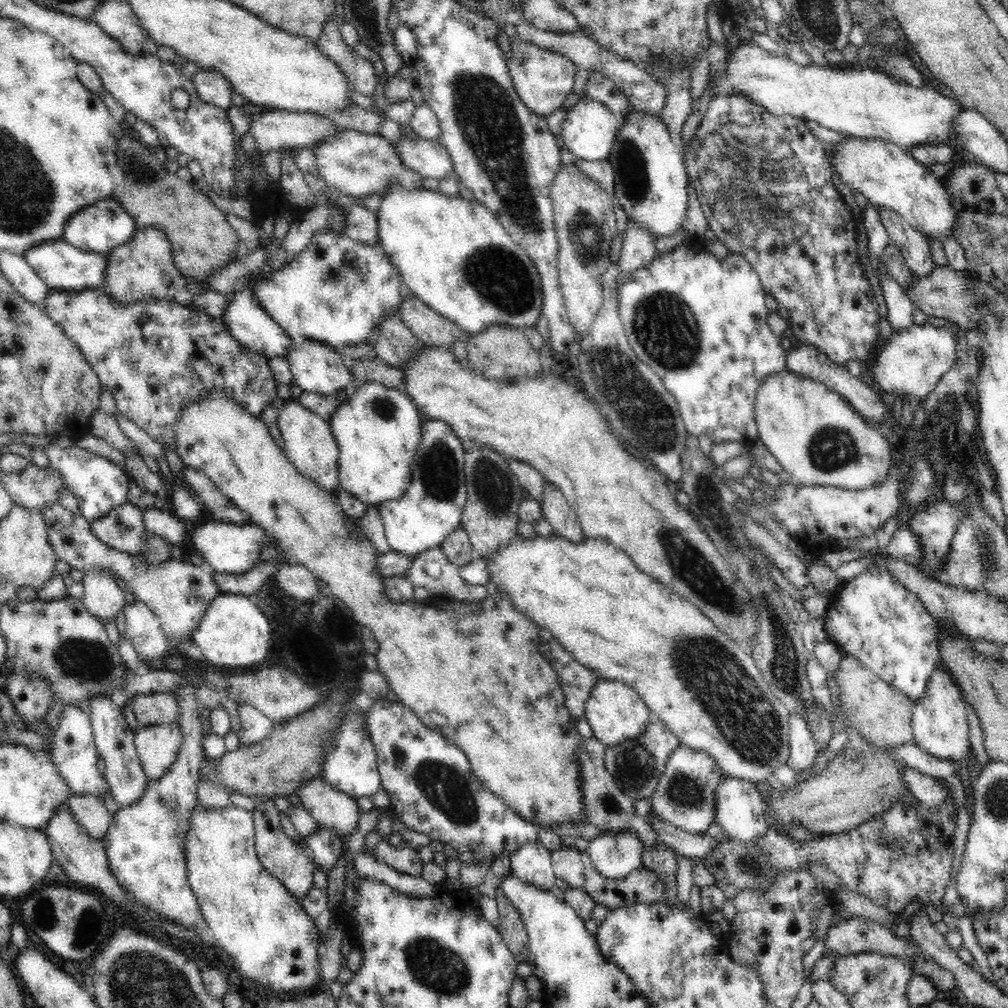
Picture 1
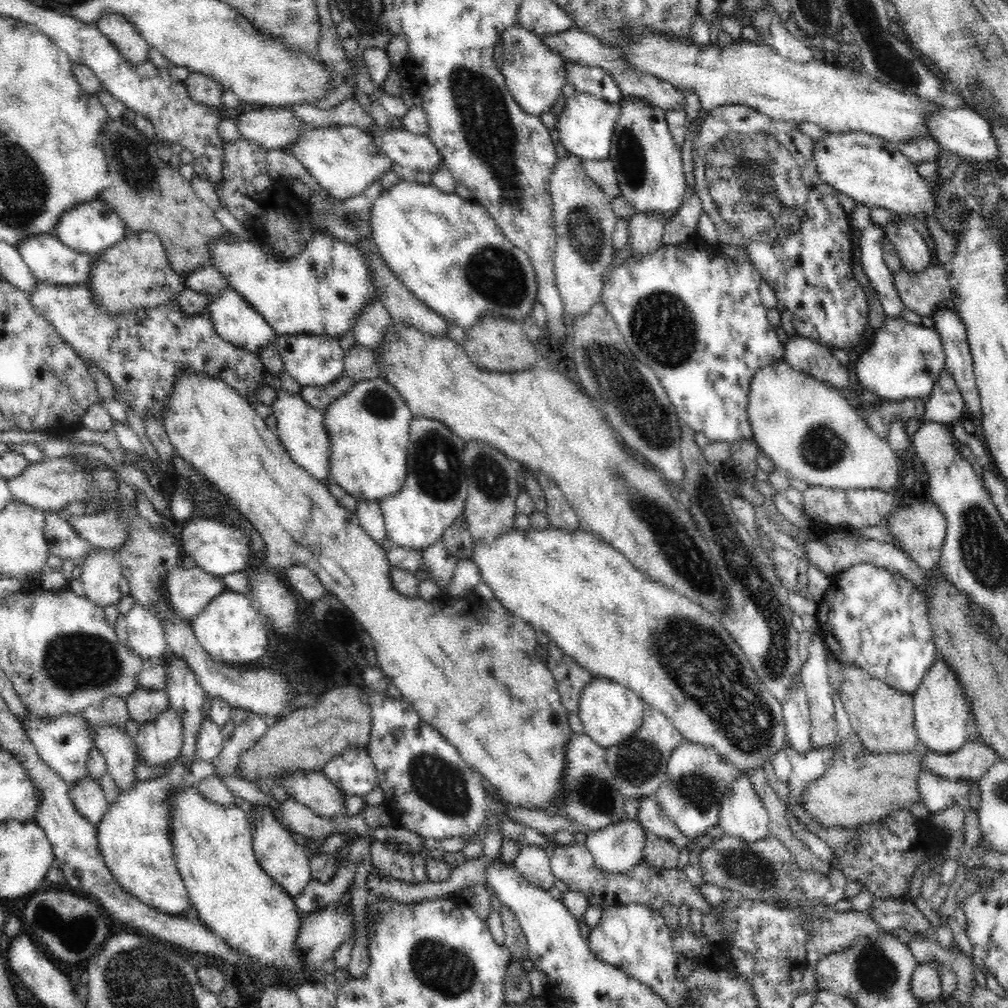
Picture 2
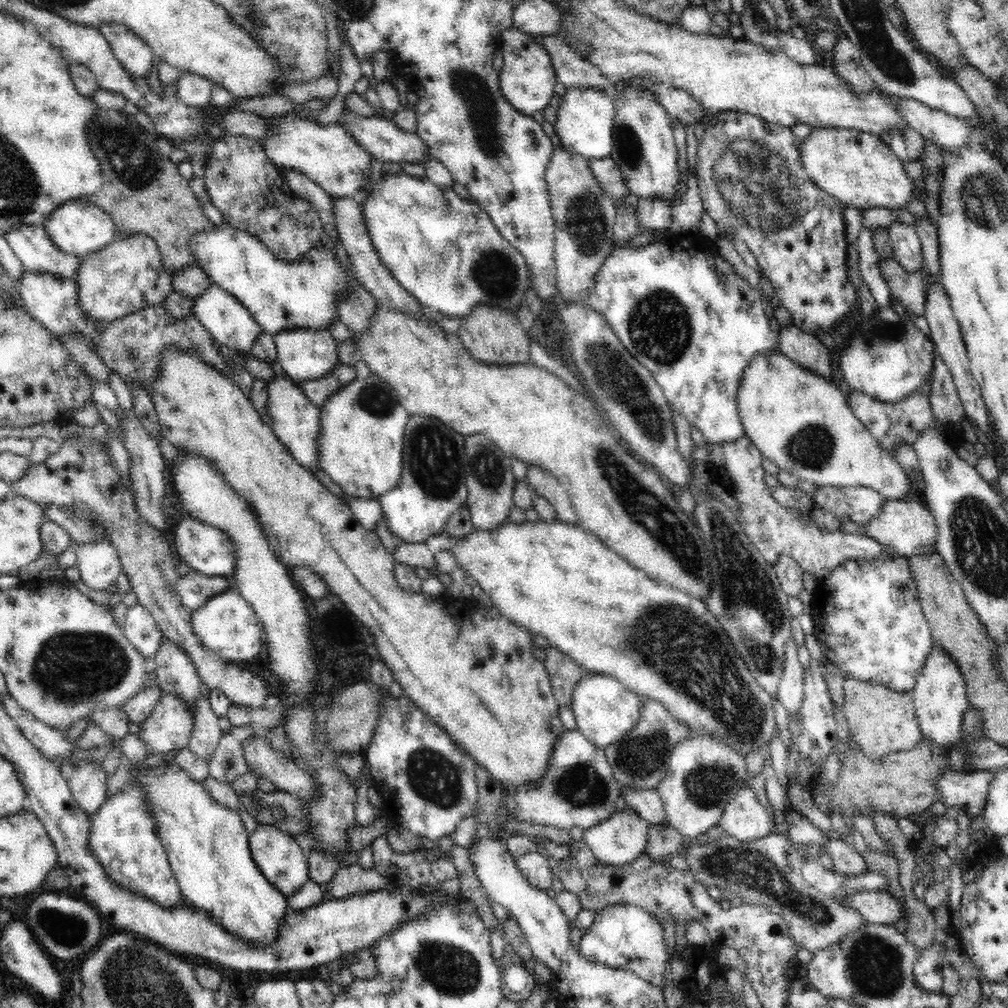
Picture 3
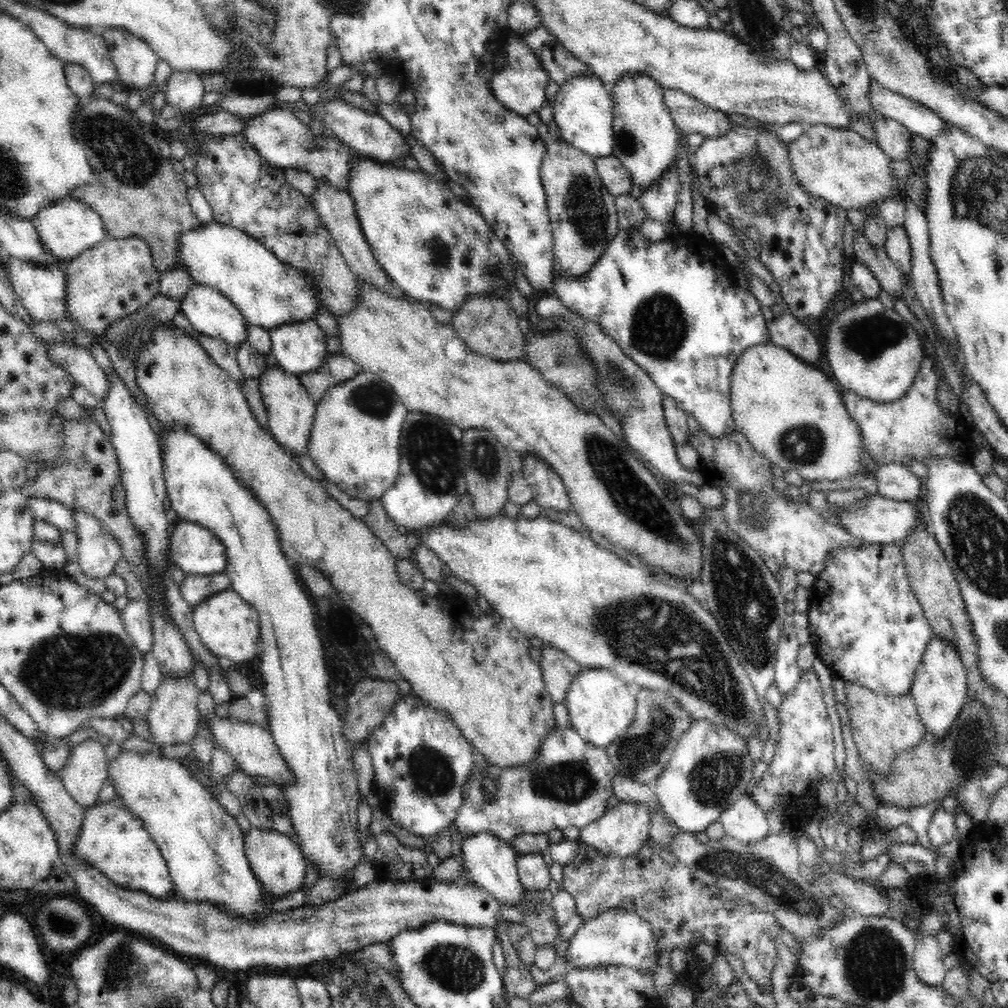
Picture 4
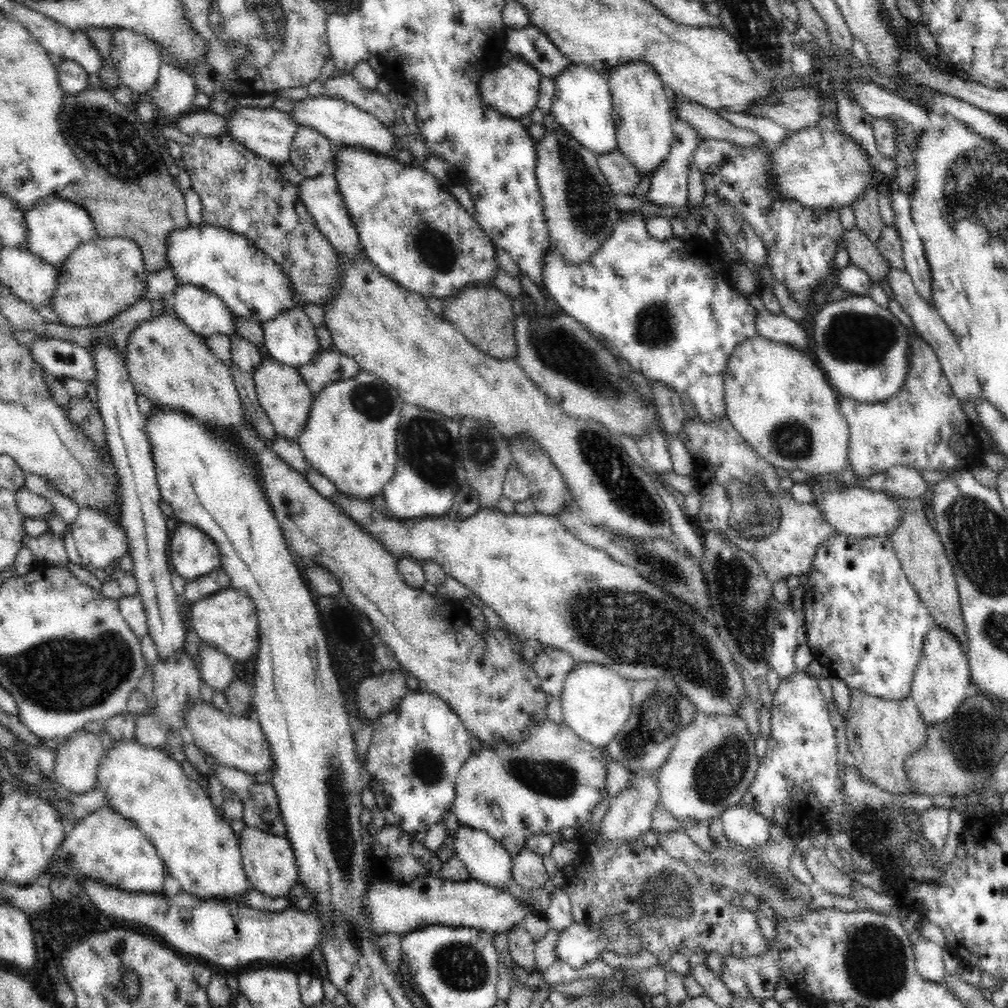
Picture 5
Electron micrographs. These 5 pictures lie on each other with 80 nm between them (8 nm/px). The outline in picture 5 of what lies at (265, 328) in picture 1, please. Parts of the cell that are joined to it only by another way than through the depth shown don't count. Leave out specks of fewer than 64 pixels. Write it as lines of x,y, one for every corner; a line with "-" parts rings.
178,285
173,296
175,300
174,310
177,317
193,333
201,337
212,336
212,334
226,334
229,338
238,332
234,328
234,314
215,294
208,292
206,289
194,285

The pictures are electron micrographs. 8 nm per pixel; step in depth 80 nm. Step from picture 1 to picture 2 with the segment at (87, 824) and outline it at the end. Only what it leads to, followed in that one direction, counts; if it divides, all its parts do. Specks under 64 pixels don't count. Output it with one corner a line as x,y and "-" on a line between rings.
88,775
71,786
69,795
78,814
86,819
86,822
90,823
92,827
98,828
109,810
109,803
104,797
100,780

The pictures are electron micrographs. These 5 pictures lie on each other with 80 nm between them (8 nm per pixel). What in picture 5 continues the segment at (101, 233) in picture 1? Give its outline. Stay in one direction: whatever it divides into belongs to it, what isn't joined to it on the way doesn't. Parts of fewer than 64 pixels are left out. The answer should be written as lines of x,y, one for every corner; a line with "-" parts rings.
59,195
45,196
33,209
23,213
28,230
27,251
48,264
61,265
82,243
98,237
93,217
86,209

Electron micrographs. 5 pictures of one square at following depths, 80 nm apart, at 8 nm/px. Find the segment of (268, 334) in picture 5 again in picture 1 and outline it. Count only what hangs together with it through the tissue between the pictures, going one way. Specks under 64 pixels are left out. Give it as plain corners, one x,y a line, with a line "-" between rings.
308,338
300,346
292,343
285,359
288,361
295,385
300,386
303,391
318,395
336,395
338,391
356,390
357,381
342,361
341,349
328,343

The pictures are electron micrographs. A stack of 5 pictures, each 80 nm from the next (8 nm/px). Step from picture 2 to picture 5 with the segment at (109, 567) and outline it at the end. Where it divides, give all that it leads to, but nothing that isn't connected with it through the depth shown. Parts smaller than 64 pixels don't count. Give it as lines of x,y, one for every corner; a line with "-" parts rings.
80,510
68,530
72,533
82,563
87,567
105,570
110,567
112,562
127,553
126,531
118,523
106,518
106,515
102,514
102,510

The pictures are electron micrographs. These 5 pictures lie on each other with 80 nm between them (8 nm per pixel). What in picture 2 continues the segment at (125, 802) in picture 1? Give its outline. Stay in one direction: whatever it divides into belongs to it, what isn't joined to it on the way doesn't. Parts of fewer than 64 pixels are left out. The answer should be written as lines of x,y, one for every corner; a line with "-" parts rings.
96,726
96,744
94,746
104,754
108,772
112,774
118,790
132,790
136,788
134,764
136,764
136,747
130,741
130,736
124,730
110,726
98,728

